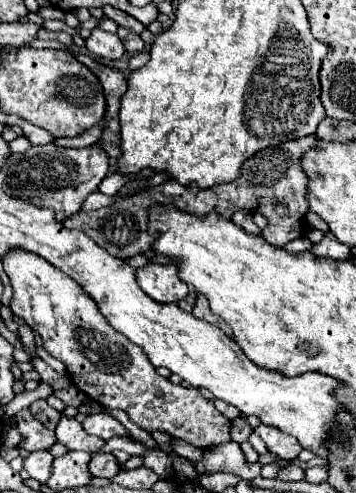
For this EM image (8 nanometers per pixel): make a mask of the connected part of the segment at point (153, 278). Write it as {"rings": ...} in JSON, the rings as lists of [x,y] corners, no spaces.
{"rings":[[[146,264],[136,270],[136,280],[156,302],[178,302],[188,294],[188,286],[178,278],[174,264]]]}

